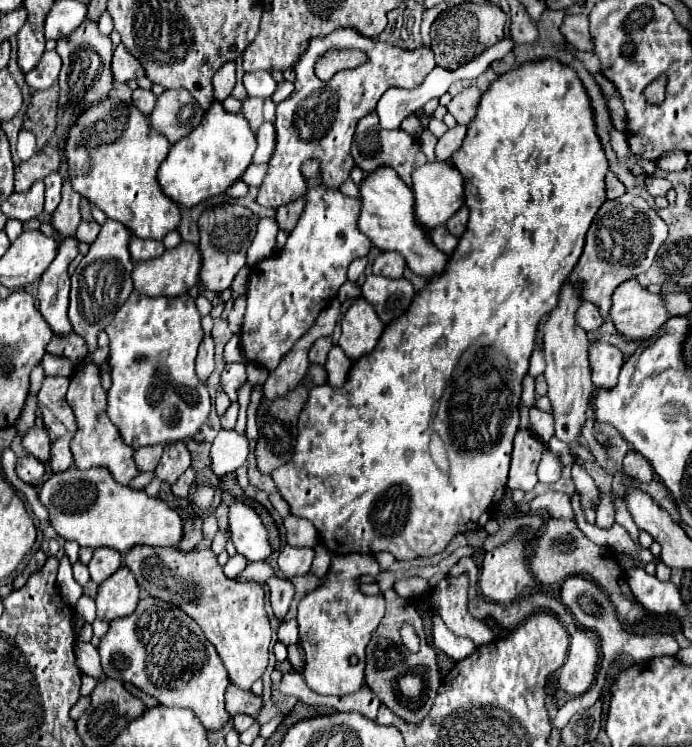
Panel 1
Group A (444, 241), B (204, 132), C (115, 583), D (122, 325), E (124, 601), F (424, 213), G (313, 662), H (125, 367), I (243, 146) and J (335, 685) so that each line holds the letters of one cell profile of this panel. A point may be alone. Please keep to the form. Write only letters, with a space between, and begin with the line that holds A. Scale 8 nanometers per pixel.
A
B I
C E
D H
F
G J

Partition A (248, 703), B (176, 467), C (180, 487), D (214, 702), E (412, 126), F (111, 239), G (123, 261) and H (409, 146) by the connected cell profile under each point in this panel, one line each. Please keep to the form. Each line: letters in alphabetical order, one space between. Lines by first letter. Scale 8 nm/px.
A
B
C
D
E
F G
H

